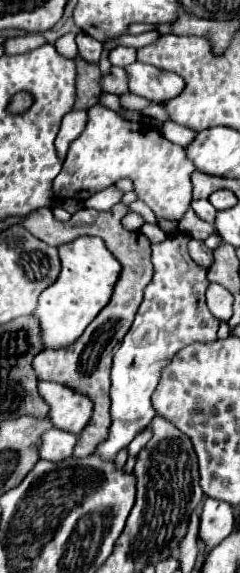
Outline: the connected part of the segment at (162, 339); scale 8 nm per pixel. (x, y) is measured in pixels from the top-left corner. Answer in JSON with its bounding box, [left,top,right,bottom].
[95,234,219,460]

